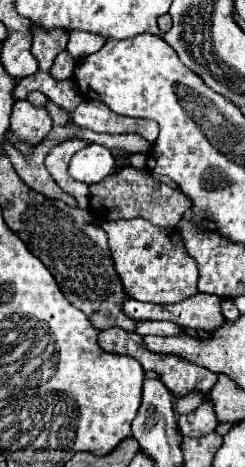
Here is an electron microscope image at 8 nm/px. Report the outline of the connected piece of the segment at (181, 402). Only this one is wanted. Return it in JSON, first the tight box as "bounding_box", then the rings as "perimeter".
{"bounding_box":[174,391,208,415],"perimeter":[[[194,391],[194,393],[188,393],[188,395],[184,395],[184,397],[176,397],[174,409],[176,409],[178,415],[186,415],[186,413],[192,413],[194,409],[198,409],[198,405],[202,405],[206,399],[208,399],[208,397],[206,397],[204,393]]]}

